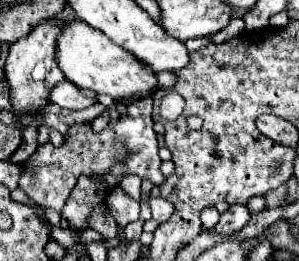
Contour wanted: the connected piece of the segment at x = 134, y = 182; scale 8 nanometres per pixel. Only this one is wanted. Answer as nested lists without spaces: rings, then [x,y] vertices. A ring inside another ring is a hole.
[[[127,175],[127,177],[121,181],[119,187],[121,187],[131,199],[139,201],[139,195],[141,195],[141,179],[139,179],[139,177],[135,177],[135,175]]]

